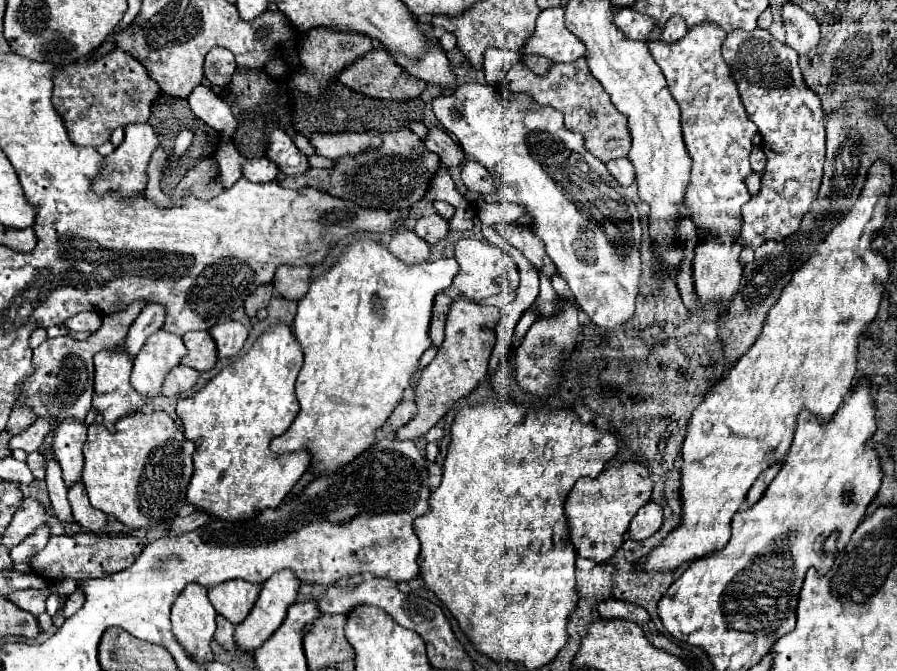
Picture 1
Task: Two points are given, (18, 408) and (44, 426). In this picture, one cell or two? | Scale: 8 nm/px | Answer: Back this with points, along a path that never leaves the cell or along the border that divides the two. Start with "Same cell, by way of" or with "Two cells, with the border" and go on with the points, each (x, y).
Two cells, with the border (12, 435), (16, 435), (17, 433), (24, 431), (26, 428), (29, 428), (30, 424), (33, 424), (38, 419), (38, 416)

